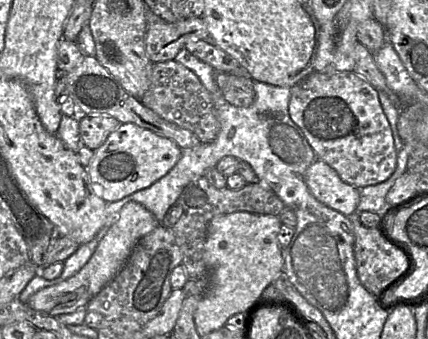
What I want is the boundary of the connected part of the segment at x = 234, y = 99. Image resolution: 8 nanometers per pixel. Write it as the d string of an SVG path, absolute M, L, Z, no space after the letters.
M217 73L216 81L224 98L236 107L249 107L255 100L254 80L232 73Z

